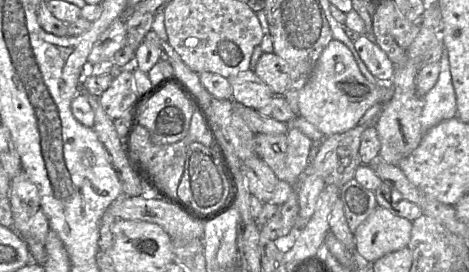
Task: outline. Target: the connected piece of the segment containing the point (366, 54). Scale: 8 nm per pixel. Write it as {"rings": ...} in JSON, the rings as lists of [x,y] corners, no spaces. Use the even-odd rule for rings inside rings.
{"rings":[[[361,35],[353,43],[372,75],[381,82],[391,82],[396,67],[378,44],[367,35]]]}

